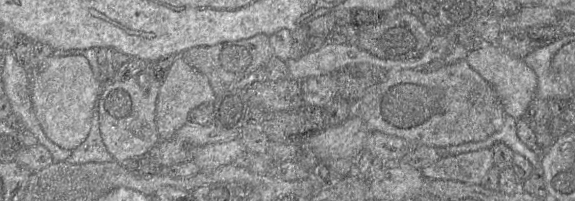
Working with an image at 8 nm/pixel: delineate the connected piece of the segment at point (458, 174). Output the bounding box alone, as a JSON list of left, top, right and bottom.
[420,149,494,185]

